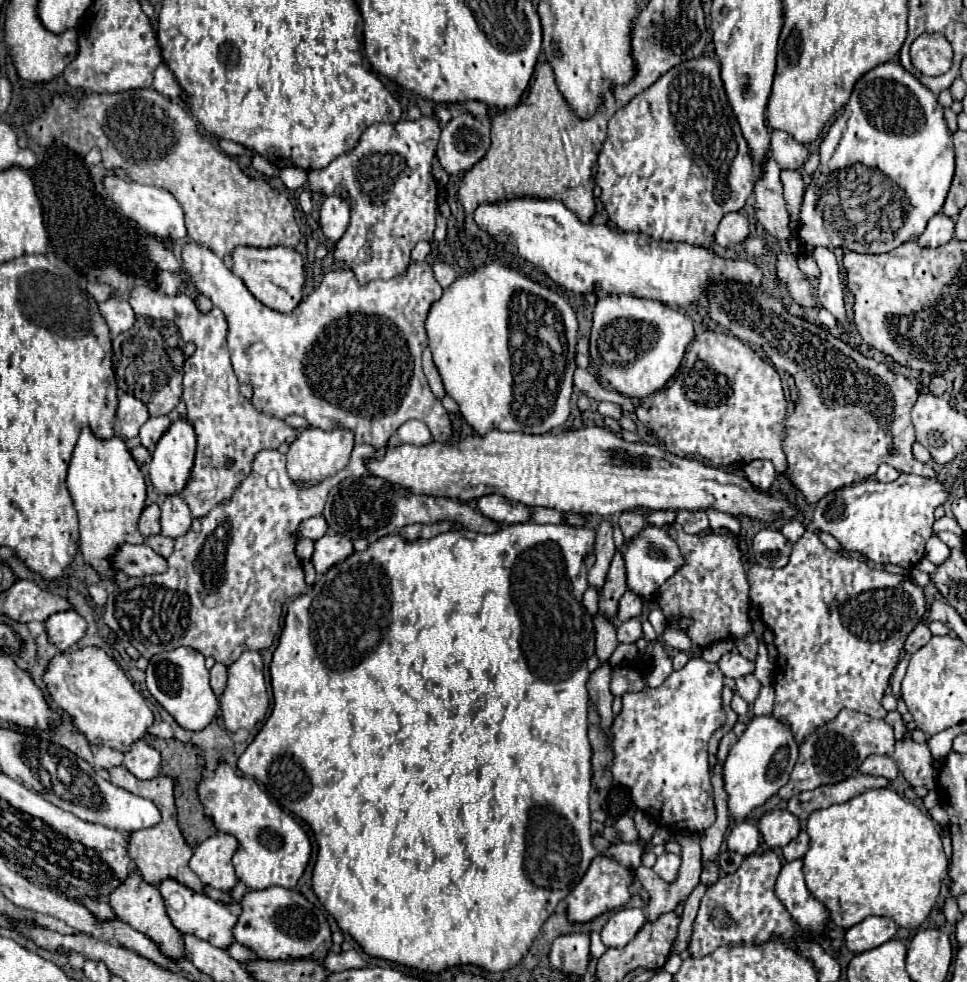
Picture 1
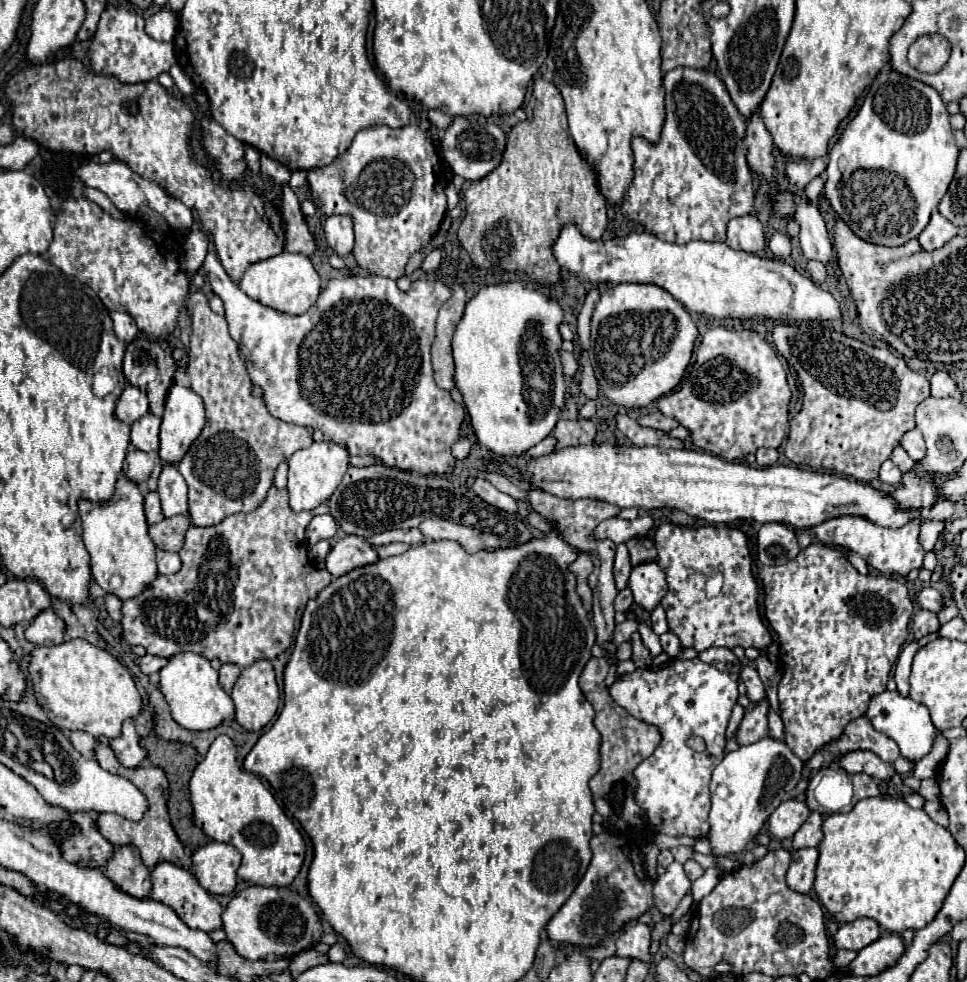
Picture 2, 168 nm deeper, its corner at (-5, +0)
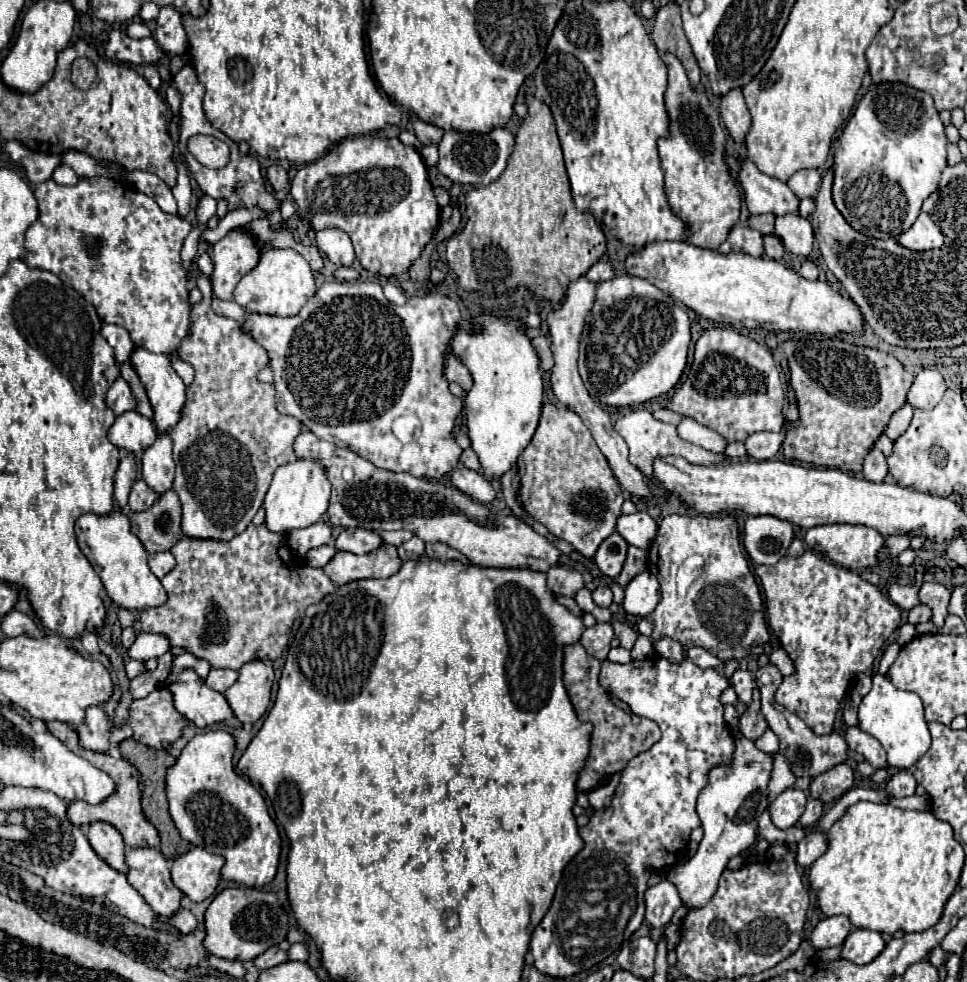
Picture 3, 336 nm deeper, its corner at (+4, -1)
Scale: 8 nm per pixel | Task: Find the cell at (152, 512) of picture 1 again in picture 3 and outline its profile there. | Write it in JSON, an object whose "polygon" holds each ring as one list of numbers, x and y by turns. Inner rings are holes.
{"polygon":[[138,479,138,481,134,483,134,487,132,487,128,507,132,509,132,513,140,513,140,511,150,509,156,501,158,501,158,495,156,495,142,479]]}

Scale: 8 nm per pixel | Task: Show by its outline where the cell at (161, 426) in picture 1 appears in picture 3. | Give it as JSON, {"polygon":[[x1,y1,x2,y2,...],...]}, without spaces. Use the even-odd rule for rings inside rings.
{"polygon":[[126,411,116,417,108,437,120,449,142,453,150,445,154,445,156,431,148,417,142,417,138,411]]}

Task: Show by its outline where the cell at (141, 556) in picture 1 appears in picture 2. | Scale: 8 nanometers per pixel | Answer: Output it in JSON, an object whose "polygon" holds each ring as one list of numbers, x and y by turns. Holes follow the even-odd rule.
{"polygon":[[157,550,157,566,159,566,159,574,175,574,181,568,181,560,173,552]]}

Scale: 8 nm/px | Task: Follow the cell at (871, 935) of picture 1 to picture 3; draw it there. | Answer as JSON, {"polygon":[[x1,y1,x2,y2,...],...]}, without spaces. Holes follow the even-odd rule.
{"polygon":[[838,915,838,917,828,917,822,919,812,935,810,941,816,949,826,949,826,947,842,947,846,937,850,935,850,919,846,915]]}

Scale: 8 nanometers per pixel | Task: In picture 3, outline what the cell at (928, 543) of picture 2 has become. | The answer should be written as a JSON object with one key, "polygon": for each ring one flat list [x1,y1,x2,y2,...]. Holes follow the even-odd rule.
{"polygon":[[896,535,896,537,888,537,886,539,886,549,890,549,890,553,900,555,904,549,910,547,912,537,910,535]]}

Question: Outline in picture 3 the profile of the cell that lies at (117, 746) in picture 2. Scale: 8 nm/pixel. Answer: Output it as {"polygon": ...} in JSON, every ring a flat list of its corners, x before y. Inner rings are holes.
{"polygon":[[94,707,86,711,86,725,76,727,80,745,94,753,108,753,110,751,110,735,112,723,108,721,102,707]]}

